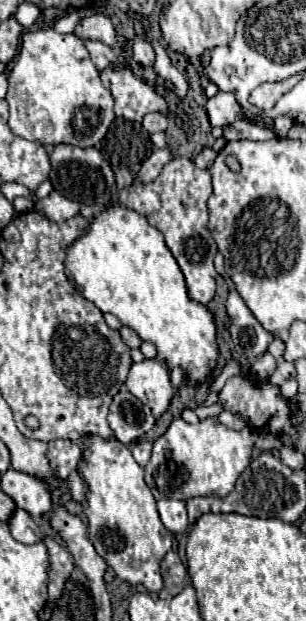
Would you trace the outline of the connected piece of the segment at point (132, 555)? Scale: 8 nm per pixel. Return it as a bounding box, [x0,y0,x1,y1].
[79,435,173,591]

